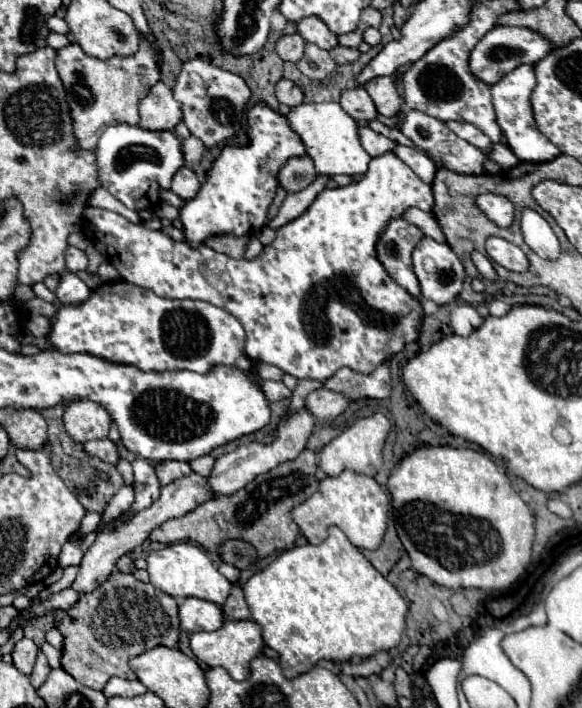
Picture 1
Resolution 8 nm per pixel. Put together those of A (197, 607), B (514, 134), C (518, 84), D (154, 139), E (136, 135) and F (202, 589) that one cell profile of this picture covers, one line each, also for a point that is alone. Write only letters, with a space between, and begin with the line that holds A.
A
B C
D E
F

